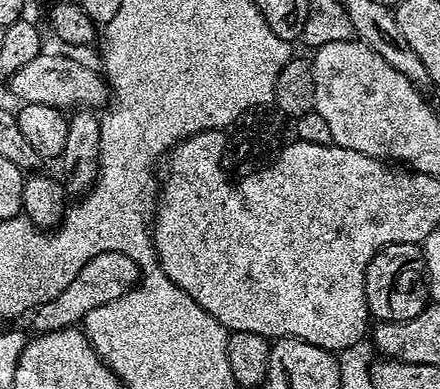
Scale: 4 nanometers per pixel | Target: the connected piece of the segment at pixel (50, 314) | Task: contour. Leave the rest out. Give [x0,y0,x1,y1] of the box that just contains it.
[39,250,141,330]

